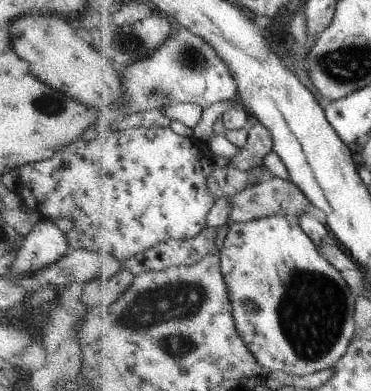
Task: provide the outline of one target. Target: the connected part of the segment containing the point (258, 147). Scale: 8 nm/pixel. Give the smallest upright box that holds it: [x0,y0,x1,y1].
[229,123,275,172]

